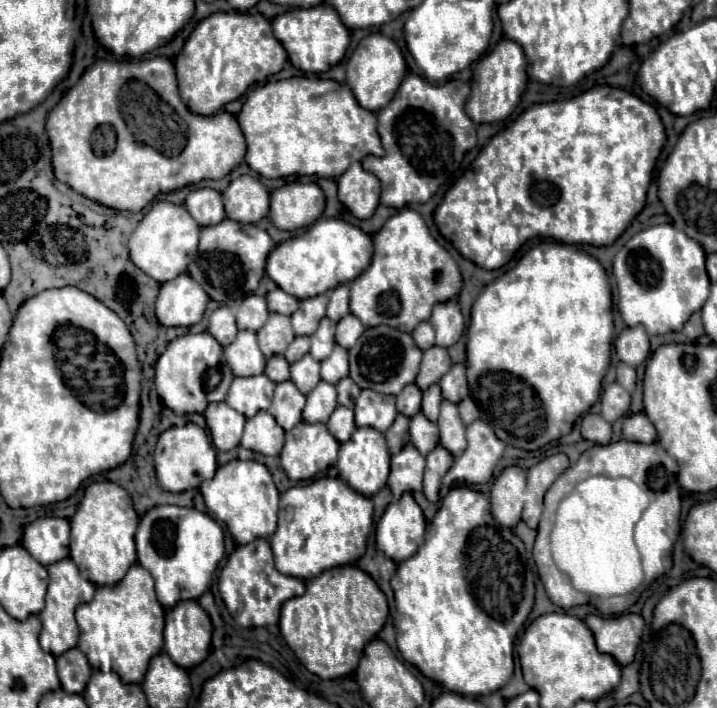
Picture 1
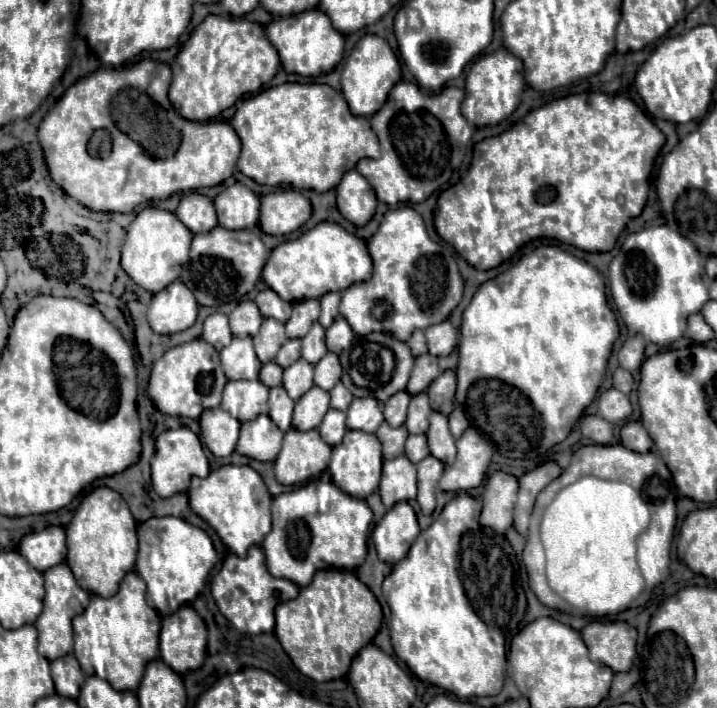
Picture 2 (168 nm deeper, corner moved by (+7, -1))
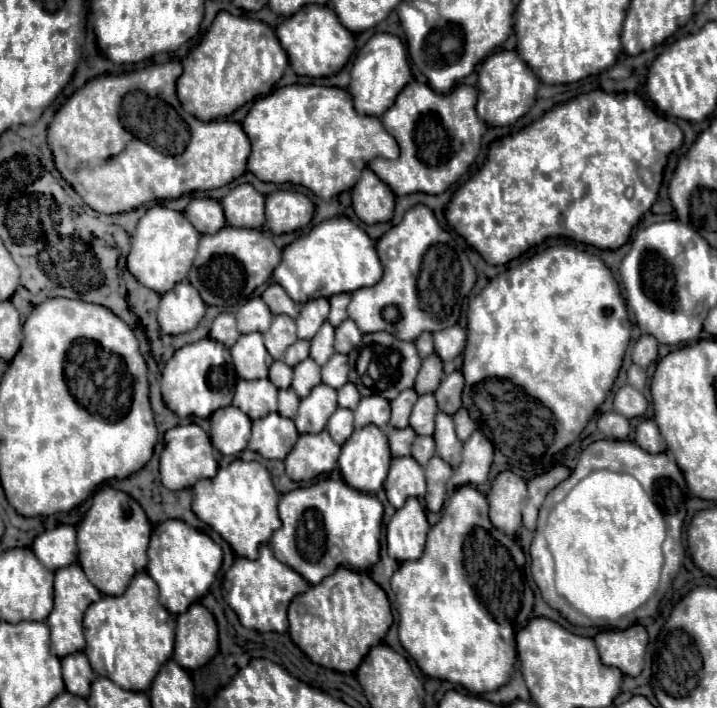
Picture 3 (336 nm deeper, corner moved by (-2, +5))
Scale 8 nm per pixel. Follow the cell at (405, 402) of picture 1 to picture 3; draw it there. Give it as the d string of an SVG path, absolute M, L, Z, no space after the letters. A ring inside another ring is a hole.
M406 389L394 401L390 401L390 421L388 423L394 425L396 429L408 427L408 417L410 417L410 411L416 399L418 395L414 393L414 389Z

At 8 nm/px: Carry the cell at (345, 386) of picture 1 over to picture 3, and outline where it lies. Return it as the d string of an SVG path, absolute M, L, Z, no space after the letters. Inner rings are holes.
M346 383L342 389L338 389L338 407L346 407L346 409L356 409L360 401L360 393L352 383Z

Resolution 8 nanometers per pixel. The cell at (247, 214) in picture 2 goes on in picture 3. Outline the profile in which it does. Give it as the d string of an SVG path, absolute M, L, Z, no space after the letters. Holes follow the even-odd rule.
M238 185L222 199L226 223L234 227L262 229L264 225L264 195L252 185Z

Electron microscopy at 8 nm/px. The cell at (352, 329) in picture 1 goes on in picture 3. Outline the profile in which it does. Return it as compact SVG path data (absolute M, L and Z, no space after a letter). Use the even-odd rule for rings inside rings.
M346 319L340 327L336 327L336 341L334 341L334 349L342 355L348 355L362 339L360 329L356 327L356 323L352 319Z

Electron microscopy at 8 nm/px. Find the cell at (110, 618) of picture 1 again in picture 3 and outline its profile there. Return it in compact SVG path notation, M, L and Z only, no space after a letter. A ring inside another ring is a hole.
M140 571L130 581L124 595L102 597L84 615L86 657L96 673L108 677L122 689L148 691L158 669L172 657L176 619L158 601L158 585Z

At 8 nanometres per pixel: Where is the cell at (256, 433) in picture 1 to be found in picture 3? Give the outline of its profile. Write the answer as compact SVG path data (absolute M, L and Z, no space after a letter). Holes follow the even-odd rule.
M270 413L252 423L248 449L260 453L264 459L284 459L294 447L296 439L298 431L294 421L278 413Z

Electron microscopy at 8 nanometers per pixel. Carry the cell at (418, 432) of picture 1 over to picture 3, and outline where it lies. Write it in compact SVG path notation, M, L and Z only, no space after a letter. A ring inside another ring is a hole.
M416 437L414 445L412 445L412 457L420 463L426 465L430 461L430 457L434 457L434 439L432 437Z

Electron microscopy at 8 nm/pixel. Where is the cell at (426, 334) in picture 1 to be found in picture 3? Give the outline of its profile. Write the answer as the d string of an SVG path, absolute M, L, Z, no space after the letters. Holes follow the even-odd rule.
M422 333L416 341L414 341L416 349L418 349L418 355L422 359L426 359L430 353L434 353L434 341L432 341L432 335L430 333Z

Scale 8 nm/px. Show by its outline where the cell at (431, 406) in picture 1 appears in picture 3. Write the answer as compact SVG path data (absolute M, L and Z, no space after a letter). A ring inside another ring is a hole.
M420 395L414 403L412 415L410 415L410 427L416 431L416 435L432 435L434 433L434 417L438 413L434 395Z

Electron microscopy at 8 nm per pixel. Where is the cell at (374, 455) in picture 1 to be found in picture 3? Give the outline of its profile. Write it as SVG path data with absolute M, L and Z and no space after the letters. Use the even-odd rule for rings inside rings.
M366 425L362 429L356 429L352 433L352 437L346 441L346 445L342 445L342 453L338 459L338 467L342 471L342 479L362 491L362 493L376 493L378 489L382 489L386 475L388 475L388 467L390 467L390 449L388 449L388 441L386 435L382 433L382 429L378 429L376 425Z

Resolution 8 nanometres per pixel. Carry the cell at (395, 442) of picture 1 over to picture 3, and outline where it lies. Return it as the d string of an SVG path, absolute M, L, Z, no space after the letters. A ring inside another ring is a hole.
M388 427L388 441L390 441L390 453L392 453L392 457L410 455L410 445L412 445L414 437L416 437L416 433L410 427L406 427L406 429Z

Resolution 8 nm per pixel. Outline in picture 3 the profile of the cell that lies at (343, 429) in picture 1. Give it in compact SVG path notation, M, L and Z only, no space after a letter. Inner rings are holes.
M336 409L334 415L330 417L326 429L328 429L328 433L334 437L334 441L338 441L338 445L344 445L344 441L346 441L346 439L350 437L350 433L354 431L352 411L350 411L350 409Z

